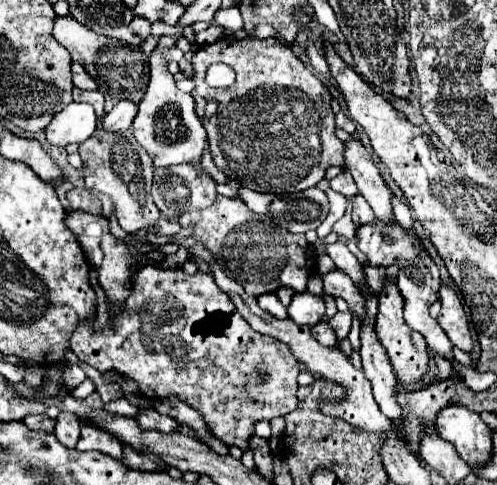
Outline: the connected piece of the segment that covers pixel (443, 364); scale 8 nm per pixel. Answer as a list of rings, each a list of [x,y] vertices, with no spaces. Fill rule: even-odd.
[[[438,355],[434,356],[434,360],[436,363],[438,363],[437,364],[438,373],[434,378],[434,382],[439,382],[445,378],[448,378],[450,376],[451,371],[452,371],[451,364],[447,360],[443,359],[442,357],[440,357]]]

